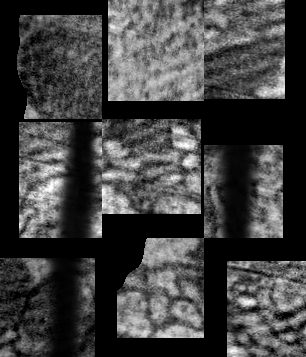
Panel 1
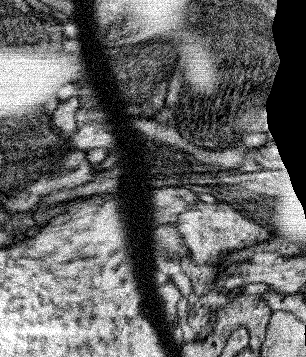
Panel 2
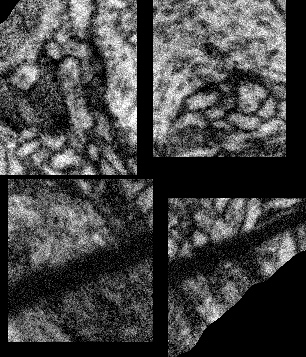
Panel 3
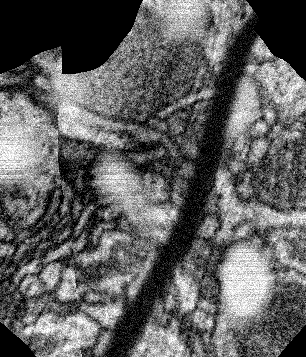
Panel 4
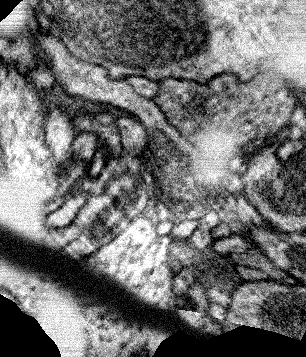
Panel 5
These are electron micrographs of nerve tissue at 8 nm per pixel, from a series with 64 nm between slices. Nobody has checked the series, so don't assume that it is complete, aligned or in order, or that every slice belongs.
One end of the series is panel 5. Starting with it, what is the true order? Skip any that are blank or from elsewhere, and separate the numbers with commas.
5, 4, 3, 2, 1

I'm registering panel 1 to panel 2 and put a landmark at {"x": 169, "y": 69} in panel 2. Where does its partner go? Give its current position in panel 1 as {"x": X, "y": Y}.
{"x": 29, "y": 316}

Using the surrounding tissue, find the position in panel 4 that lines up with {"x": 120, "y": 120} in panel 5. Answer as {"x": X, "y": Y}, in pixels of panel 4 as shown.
{"x": 141, "y": 168}

